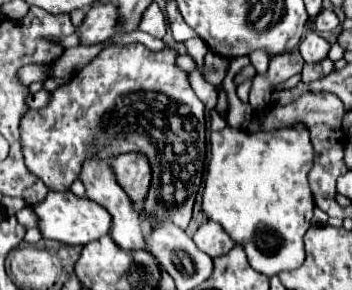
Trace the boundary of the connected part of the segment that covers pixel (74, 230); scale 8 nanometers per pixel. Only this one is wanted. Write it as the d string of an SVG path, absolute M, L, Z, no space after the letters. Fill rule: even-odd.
M70 191L64 193L48 193L48 197L34 205L36 215L40 217L40 231L44 235L44 239L54 239L66 245L86 245L90 241L96 241L104 235L110 233L112 227L112 217L110 213L98 205L96 201L90 201L88 197L76 197Z

